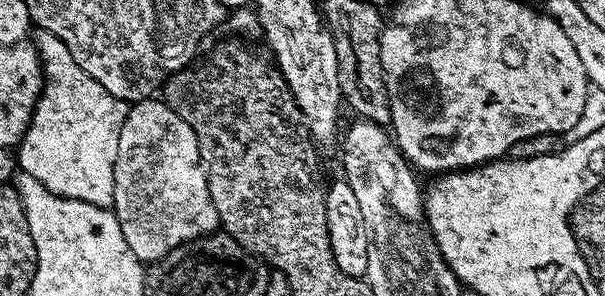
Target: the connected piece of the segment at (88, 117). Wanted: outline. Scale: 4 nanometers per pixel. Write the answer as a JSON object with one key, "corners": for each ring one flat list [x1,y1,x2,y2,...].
{"corners":[[37,29,31,40,41,62,43,84,33,118,16,146,16,164,20,172,39,179,49,193,92,205,112,206,119,131,123,131,130,102,121,101,103,83,91,79,55,35]]}

